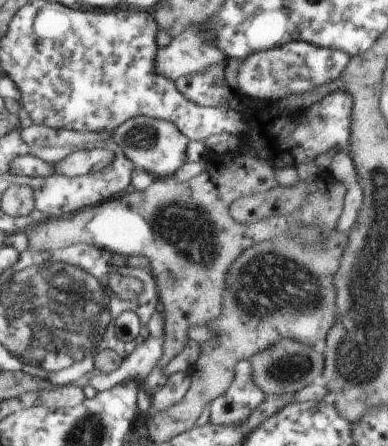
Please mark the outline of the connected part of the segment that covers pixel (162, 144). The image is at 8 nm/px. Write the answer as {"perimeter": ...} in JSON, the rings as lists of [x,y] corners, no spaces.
{"perimeter":[[[138,116],[117,127],[111,137],[137,169],[145,169],[157,176],[171,176],[185,163],[189,139],[172,122],[153,117]]]}

